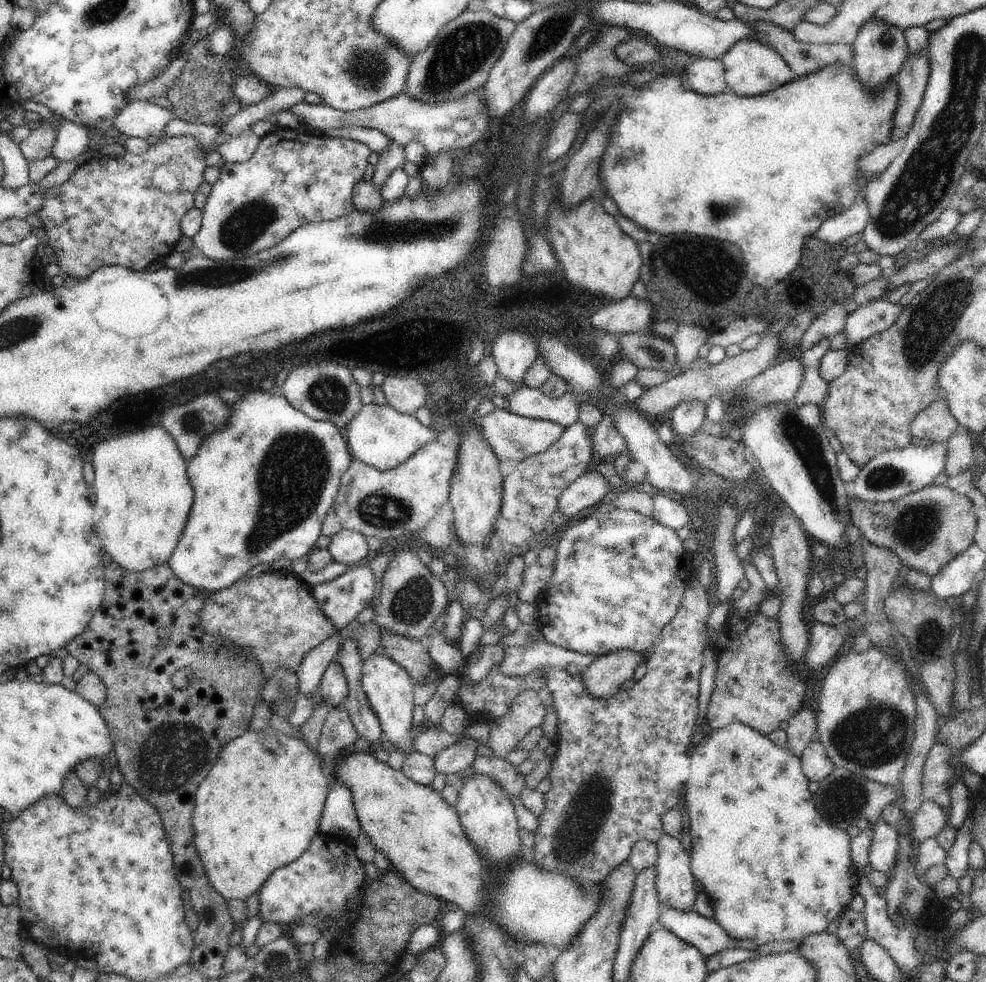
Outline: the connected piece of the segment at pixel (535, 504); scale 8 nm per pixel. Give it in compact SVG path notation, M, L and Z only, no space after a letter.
M579 421L568 427L557 444L519 462L504 478L500 514L509 521L528 525L538 535L551 530L550 516L558 510L562 493L588 471L592 462L592 447L586 427Z

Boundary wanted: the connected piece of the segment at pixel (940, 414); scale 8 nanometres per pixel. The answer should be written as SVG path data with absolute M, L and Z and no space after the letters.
M944 400L930 403L911 424L911 436L914 441L930 440L943 443L956 431L959 422L950 414Z

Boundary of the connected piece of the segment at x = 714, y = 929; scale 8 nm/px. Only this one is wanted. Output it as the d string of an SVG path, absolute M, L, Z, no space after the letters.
M664 907L657 926L668 929L684 942L695 946L706 959L725 948L734 948L734 942L738 941L728 936L716 919L699 915L694 910L681 913Z

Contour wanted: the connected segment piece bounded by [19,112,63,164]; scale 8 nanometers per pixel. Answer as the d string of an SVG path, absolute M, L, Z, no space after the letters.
M53 112L52 116L54 116L55 122L42 119L41 125L19 144L28 164L51 156L53 144L57 139L58 127L63 125L63 116L60 113Z

